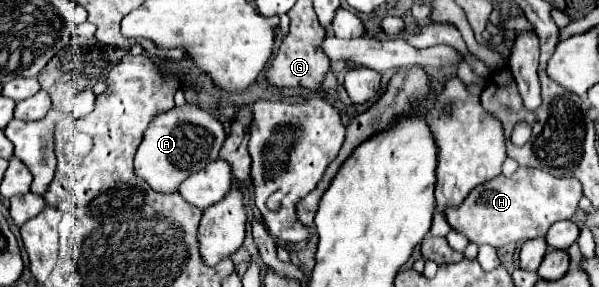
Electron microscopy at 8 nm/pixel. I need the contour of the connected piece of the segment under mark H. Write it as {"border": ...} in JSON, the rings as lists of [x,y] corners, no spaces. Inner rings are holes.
{"border":[[[519,168],[513,176],[495,176],[481,186],[477,186],[459,208],[449,208],[445,218],[449,226],[469,238],[469,242],[481,246],[489,244],[493,248],[507,246],[511,242],[525,242],[531,238],[541,238],[547,234],[551,224],[559,220],[569,220],[577,212],[577,204],[581,200],[581,182],[575,176],[557,176],[538,168]]]}

